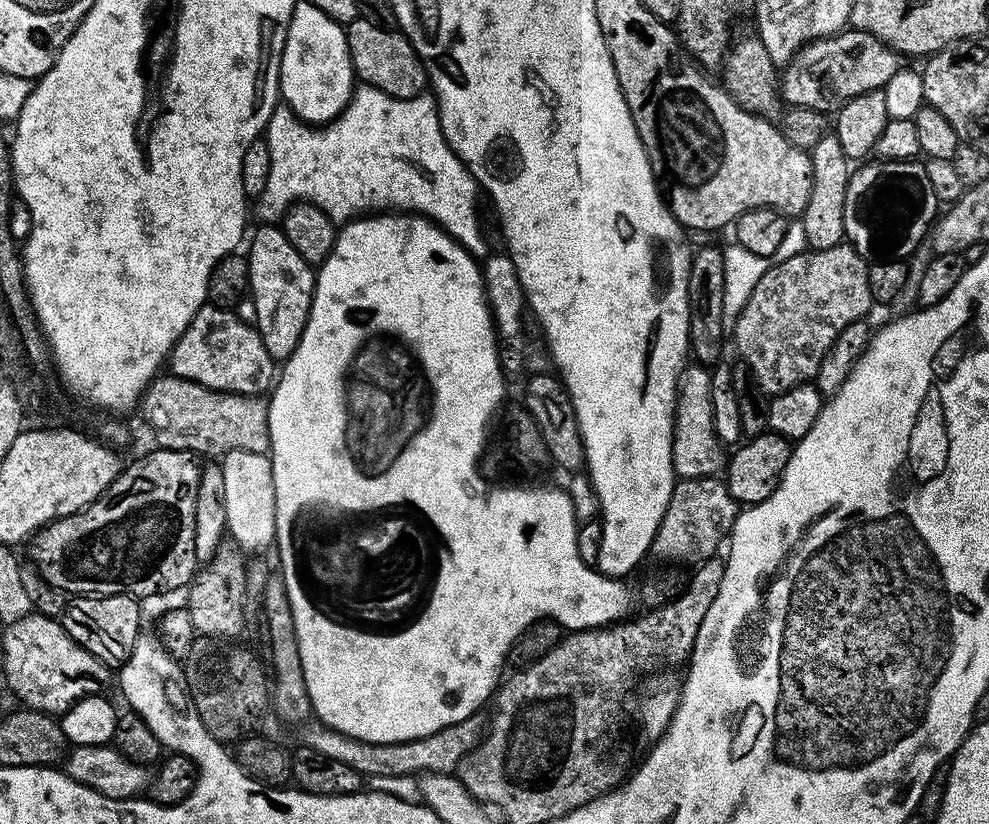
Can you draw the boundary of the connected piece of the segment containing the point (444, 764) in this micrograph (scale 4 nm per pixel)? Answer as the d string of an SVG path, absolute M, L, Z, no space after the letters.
M477 714L466 718L457 724L446 726L441 732L430 734L426 738L407 740L406 742L366 742L358 738L350 738L333 728L327 728L325 724L312 722L303 729L303 743L320 752L326 759L334 759L335 762L346 763L360 772L364 778L374 775L404 775L413 776L424 772L434 774L455 773L456 767L462 762L462 758L474 750L474 746L480 742L481 736L486 731L486 720L483 715Z

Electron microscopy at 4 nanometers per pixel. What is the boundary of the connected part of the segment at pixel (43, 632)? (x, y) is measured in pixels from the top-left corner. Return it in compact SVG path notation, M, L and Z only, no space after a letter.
M39 614L21 616L11 621L4 632L4 676L12 687L12 692L21 700L25 709L63 714L72 704L78 703L87 696L98 696L107 693L108 683L113 683L114 676L107 664L103 664L97 656L90 654L74 638L70 638L59 619L52 619Z

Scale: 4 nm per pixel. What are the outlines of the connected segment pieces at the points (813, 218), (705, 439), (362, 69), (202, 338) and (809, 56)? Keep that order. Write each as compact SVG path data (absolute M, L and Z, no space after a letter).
M825 134L818 138L817 144L810 149L810 155L812 157L812 189L810 202L806 202L802 213L802 219L804 219L802 240L809 249L821 252L830 250L830 246L838 246L845 239L846 186L854 168L846 158L846 150L842 150L842 142L838 142L835 134Z
M696 362L689 363L684 371L680 373L680 385L676 387L676 428L672 431L672 470L680 480L716 478L726 468L726 452L724 454L726 448L715 432L714 410L710 401L711 380L711 371Z
M357 18L346 25L346 42L350 50L352 70L355 79L360 84L369 84L378 90L382 90L382 94L390 94L394 98L402 98L403 100L419 96L425 91L428 84L428 71L424 68L423 59L416 53L408 37L395 27L383 28L369 20Z
M205 303L204 307L198 310L198 314L194 314L190 326L186 326L186 330L172 347L171 375L198 382L215 392L243 396L260 396L267 393L274 384L274 361L255 327L249 321L247 324L246 321L239 320L235 314L235 311L227 308Z
M841 30L835 36L824 36L802 45L791 60L783 65L778 76L778 91L785 105L808 107L832 114L845 100L884 89L886 82L890 82L890 78L894 78L901 67L901 53L886 46L869 32Z

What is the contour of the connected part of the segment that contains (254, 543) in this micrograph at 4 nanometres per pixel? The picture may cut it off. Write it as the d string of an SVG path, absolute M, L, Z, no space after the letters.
M234 450L223 457L222 467L226 484L227 531L236 535L235 543L245 553L263 553L263 548L267 544L269 547L276 538L276 499L269 457L259 452Z

